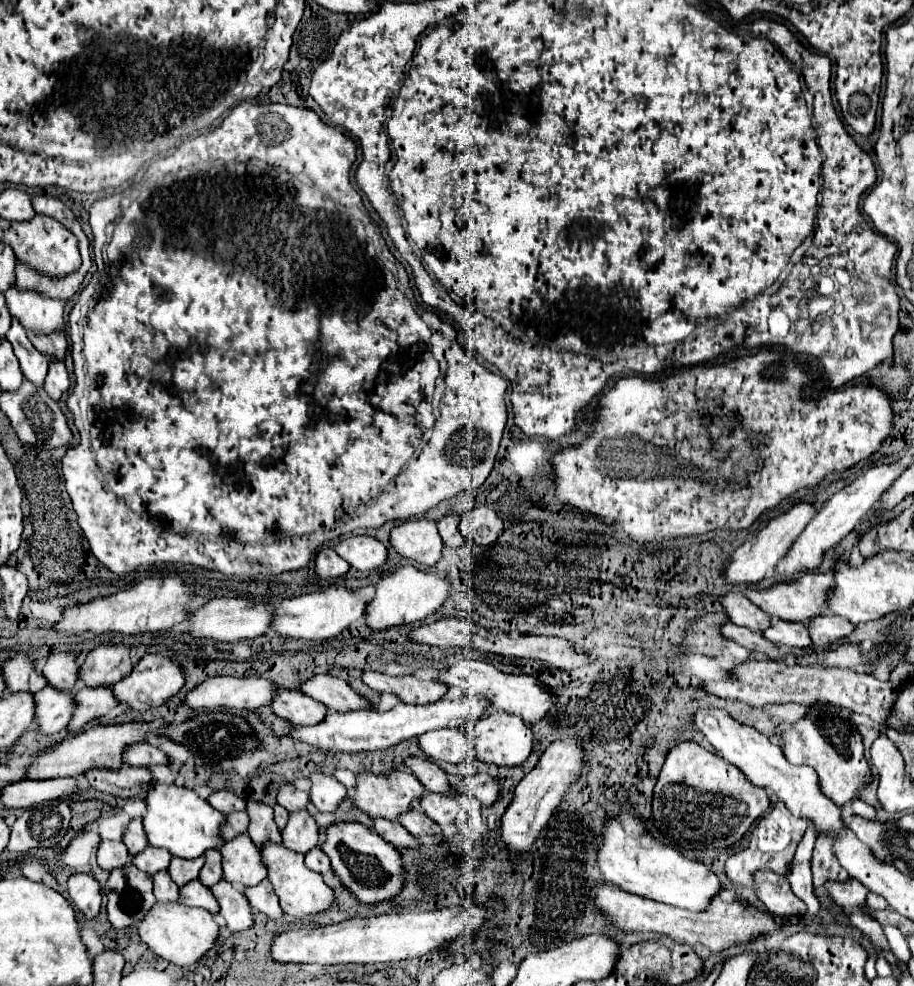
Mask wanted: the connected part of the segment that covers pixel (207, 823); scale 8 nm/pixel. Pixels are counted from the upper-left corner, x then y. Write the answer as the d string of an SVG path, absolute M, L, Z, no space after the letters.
M151 783L145 797L147 811L143 815L143 829L149 845L163 847L171 855L181 859L195 859L207 849L219 849L223 841L219 839L219 827L225 815L215 811L205 799L201 799L193 789L177 785Z

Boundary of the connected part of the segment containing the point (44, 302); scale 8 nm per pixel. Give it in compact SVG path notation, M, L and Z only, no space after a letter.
M15 283L7 289L7 309L11 311L11 317L19 319L19 323L25 329L35 331L53 331L63 329L63 309L65 301L43 297L37 291L19 289Z

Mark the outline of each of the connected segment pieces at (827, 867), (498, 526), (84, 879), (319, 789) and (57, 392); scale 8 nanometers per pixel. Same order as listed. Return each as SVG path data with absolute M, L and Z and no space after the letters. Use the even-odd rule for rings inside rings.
M819 835L815 841L813 857L811 857L813 885L821 887L825 881L847 881L847 871L839 865L839 859L833 855L833 837Z
M475 507L469 525L471 533L465 533L465 537L477 545L489 545L503 533L503 521L489 507Z
M75 873L67 881L69 885L69 897L77 905L85 917L95 917L101 907L101 889L99 883L87 875L87 873Z
M311 773L309 781L311 781L309 797L319 811L335 811L339 801L347 797L347 789L341 783L337 783L331 775Z
M51 359L49 361L49 371L45 377L45 391L49 391L49 395L57 401L67 389L69 389L69 375L65 371L65 363L59 359Z

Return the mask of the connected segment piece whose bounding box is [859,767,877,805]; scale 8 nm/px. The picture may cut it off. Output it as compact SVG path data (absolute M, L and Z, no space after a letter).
M871 767L871 773L873 773L873 781L861 791L859 797L861 797L865 803L875 805L875 801L877 801L877 771L875 771L875 767Z

